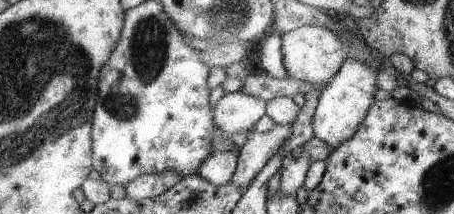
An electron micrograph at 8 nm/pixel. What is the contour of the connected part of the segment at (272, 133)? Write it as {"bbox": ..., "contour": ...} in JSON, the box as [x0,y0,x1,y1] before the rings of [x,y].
{"bbox":[230,124,291,190],"contour":[[[278,124],[265,132],[248,130],[248,137],[239,150],[238,163],[230,177],[230,183],[245,190],[270,156],[281,150],[281,145],[290,133],[291,125]]]}

